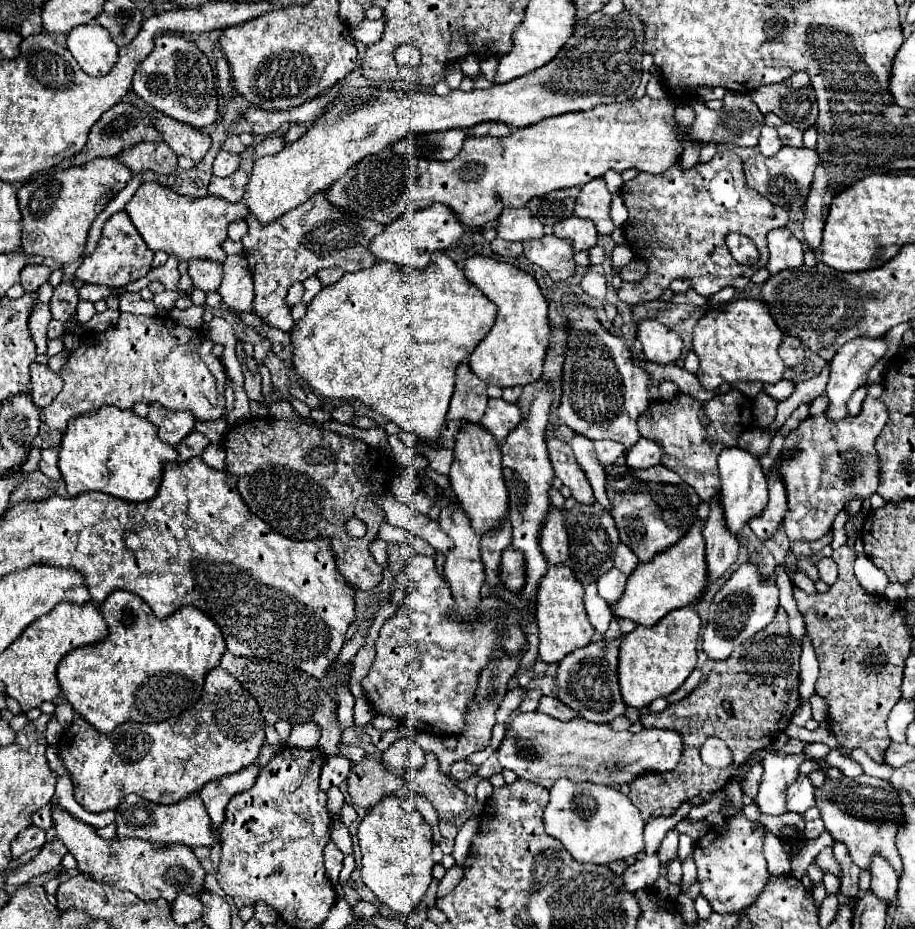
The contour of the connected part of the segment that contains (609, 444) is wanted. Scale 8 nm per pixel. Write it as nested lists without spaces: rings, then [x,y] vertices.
[[[606,439],[594,441],[594,447],[596,447],[596,457],[598,457],[602,467],[612,465],[624,453],[624,447],[616,441],[606,441]]]

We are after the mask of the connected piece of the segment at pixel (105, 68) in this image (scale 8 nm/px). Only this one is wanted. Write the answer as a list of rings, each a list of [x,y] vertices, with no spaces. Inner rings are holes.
[[[98,23],[74,27],[68,33],[66,47],[82,71],[90,75],[106,75],[118,59],[118,45],[104,27],[98,27]]]

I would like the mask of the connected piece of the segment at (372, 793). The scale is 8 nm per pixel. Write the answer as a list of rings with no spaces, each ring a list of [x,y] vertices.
[[[366,757],[364,763],[354,765],[348,775],[348,793],[356,805],[364,809],[374,807],[386,795],[396,795],[404,787],[400,775],[390,773],[380,761]]]

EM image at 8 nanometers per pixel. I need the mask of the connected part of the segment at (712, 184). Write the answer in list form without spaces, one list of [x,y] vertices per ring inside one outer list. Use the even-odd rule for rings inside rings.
[[[720,153],[716,159],[710,163],[698,163],[692,169],[682,169],[680,163],[670,167],[670,171],[664,171],[662,175],[646,175],[640,173],[636,179],[626,181],[622,185],[622,199],[628,209],[628,221],[622,225],[624,237],[628,247],[634,253],[634,259],[640,259],[648,265],[648,273],[638,281],[630,283],[624,281],[616,293],[618,297],[628,303],[628,305],[638,305],[638,303],[650,303],[662,297],[662,293],[670,287],[674,279],[686,277],[692,281],[692,289],[704,297],[710,297],[718,293],[722,287],[746,287],[750,277],[754,275],[756,269],[764,267],[768,261],[768,247],[766,247],[766,235],[768,231],[776,227],[784,227],[788,223],[788,213],[772,205],[766,197],[762,197],[758,191],[750,189],[744,179],[744,169],[742,161],[734,153]],[[730,233],[742,233],[754,241],[754,245],[760,251],[760,259],[756,265],[740,265],[734,263],[734,257],[730,255],[726,247],[726,235]]]

